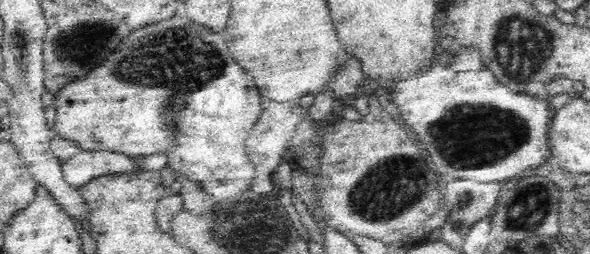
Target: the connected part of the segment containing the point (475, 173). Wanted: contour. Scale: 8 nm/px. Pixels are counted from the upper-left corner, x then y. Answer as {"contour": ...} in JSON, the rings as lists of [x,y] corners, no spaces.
{"contour":[[[478,44],[458,47],[451,55],[446,64],[440,60],[429,62],[430,66],[422,72],[398,79],[389,90],[390,104],[398,110],[405,127],[422,138],[424,148],[434,160],[431,166],[436,166],[437,175],[442,172],[459,179],[503,184],[510,178],[512,180],[516,172],[540,166],[552,158],[548,130],[556,110],[552,107],[551,96],[546,94],[542,97],[527,90],[518,92],[506,86],[492,70],[488,70]]]}

